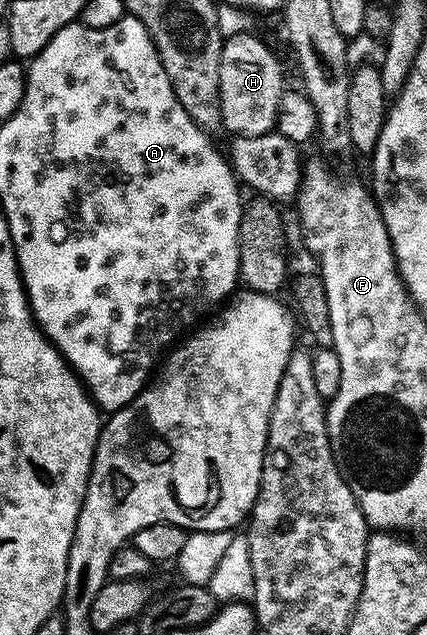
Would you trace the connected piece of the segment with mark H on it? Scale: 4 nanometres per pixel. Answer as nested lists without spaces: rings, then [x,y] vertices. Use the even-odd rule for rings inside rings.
[[[253,30],[224,37],[219,58],[219,98],[224,131],[233,136],[258,136],[277,127],[279,98],[287,91],[277,56]]]

